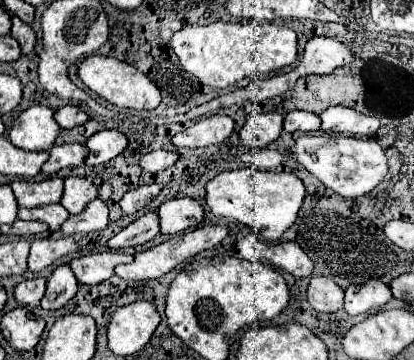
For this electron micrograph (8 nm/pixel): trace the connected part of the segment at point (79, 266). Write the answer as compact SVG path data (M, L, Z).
M104 251L104 253L94 253L94 255L80 257L80 259L72 259L70 267L78 283L98 285L114 275L114 267L118 263L130 263L130 261L134 261L132 255L118 253L118 251Z

